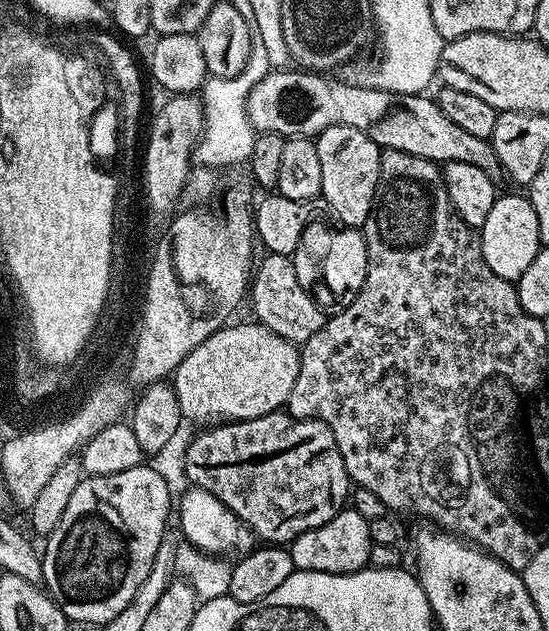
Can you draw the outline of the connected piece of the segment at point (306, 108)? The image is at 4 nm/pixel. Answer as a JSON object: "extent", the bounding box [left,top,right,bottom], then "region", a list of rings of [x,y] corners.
{"extent":[246,68,500,176],"region":[[[297,68],[275,69],[251,88],[246,100],[246,120],[255,131],[292,138],[314,138],[333,126],[351,126],[363,130],[379,147],[394,152],[414,154],[439,164],[476,164],[476,168],[491,176],[500,170],[498,156],[489,141],[472,136],[459,124],[454,124],[433,97],[426,98],[421,93],[394,94],[332,79]]]}

